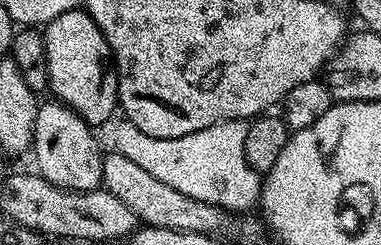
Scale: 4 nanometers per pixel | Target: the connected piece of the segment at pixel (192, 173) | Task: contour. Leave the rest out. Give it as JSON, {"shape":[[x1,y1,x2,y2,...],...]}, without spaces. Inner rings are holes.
{"shape":[[123,118,120,121,115,132,114,151,137,162,137,166,153,174,153,178,173,186,173,190,181,190,181,194,189,194,189,198,197,198,197,202,207,202,232,214,246,213,258,205,261,176,249,166,249,162,245,162,248,121,226,120,181,138,164,140,141,134,131,120]]}

